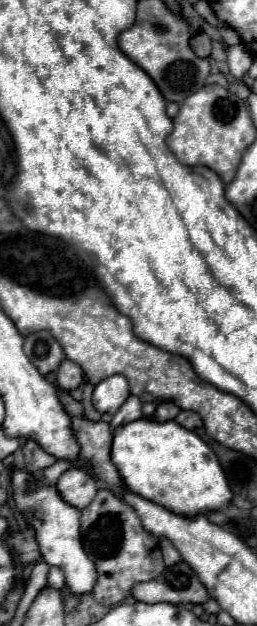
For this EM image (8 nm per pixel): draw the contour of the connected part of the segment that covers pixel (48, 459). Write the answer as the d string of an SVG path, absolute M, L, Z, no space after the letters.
M33 439L25 441L23 455L25 455L25 467L29 471L41 471L41 469L45 469L45 467L49 467L49 465L53 465L57 461L53 455L43 451Z

